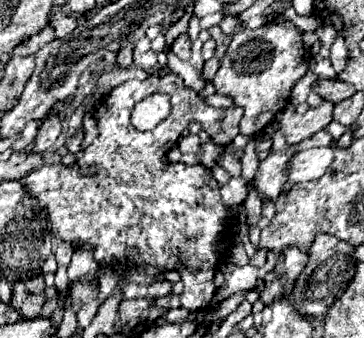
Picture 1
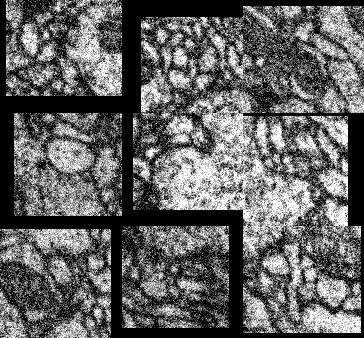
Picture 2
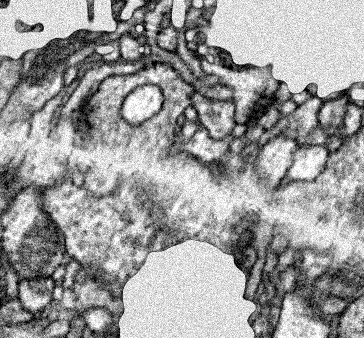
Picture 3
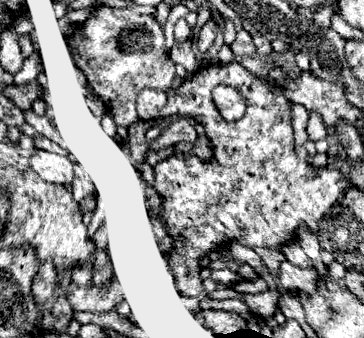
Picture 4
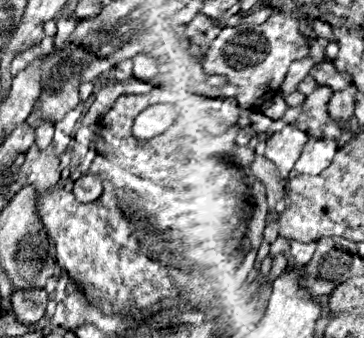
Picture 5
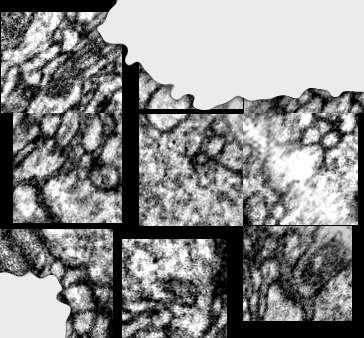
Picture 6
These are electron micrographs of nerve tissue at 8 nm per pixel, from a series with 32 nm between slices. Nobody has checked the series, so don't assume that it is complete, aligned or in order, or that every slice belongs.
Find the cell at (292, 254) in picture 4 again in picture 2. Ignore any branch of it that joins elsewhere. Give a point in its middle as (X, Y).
(273, 261)

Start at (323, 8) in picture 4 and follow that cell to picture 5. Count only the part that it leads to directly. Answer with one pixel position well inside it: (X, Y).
(65, 26)

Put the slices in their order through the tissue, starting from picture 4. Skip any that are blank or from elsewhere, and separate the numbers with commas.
4, 2, 1, 6, 3, 5

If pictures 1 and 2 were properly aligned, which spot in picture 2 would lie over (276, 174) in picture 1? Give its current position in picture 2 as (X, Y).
(97, 161)

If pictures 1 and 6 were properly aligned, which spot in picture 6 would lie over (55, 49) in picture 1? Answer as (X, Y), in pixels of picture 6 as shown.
(62, 62)

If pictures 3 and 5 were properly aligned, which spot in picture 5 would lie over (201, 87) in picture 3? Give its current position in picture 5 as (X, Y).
(200, 87)

